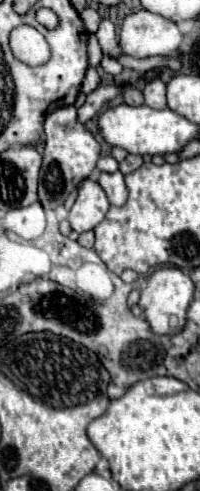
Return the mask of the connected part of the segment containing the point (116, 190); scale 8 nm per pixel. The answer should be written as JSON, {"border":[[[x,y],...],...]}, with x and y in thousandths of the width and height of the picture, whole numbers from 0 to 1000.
{"border":[[[605,348],[505,352],[495,365],[485,365],[485,373],[525,385],[555,418],[615,418],[635,409],[635,381],[625,381]]]}

